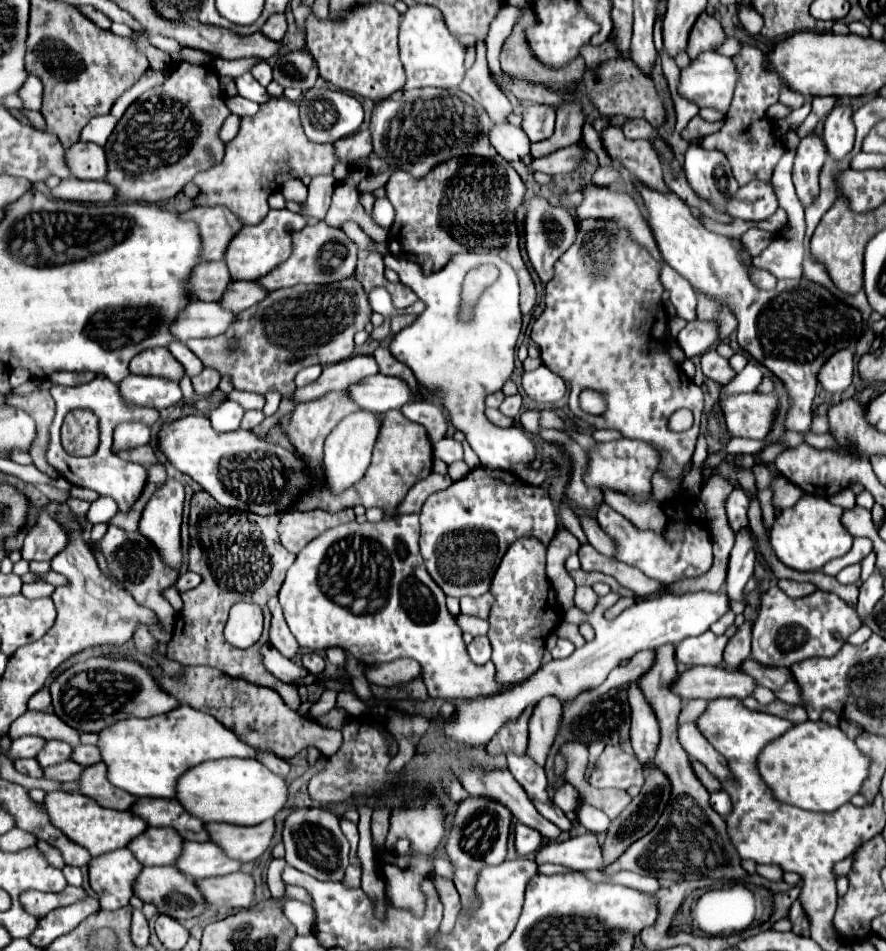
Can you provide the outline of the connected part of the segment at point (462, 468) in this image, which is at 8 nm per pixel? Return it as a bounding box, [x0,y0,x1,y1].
[447,460,468,481]

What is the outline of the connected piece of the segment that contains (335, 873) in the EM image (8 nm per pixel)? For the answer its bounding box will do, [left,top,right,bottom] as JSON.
[282,806,350,882]

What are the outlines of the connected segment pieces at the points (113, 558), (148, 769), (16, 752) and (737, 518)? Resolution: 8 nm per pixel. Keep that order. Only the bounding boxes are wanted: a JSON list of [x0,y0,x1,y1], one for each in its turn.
[[92,526,178,632],[98,706,256,798],[8,736,44,760],[726,488,750,530]]

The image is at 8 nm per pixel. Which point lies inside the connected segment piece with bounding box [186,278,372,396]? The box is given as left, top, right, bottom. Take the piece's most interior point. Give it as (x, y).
(292, 328)

